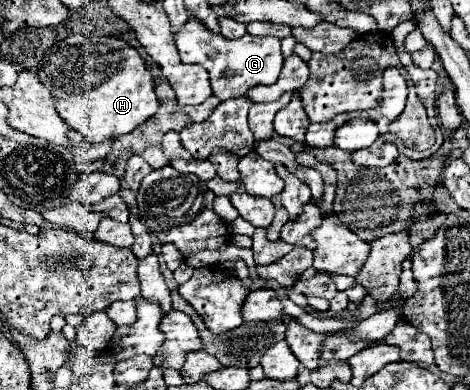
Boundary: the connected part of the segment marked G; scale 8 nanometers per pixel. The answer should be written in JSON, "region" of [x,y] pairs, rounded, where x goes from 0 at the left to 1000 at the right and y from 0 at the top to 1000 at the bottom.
{"region":[[[402,44],[398,59],[372,85],[372,115],[389,162],[419,162],[445,182],[449,223],[466,259],[513,249],[547,218],[585,213],[602,172],[598,100],[538,95],[530,85],[513,100],[483,100],[466,85],[449,85],[428,54],[415,54],[415,44]]]}

